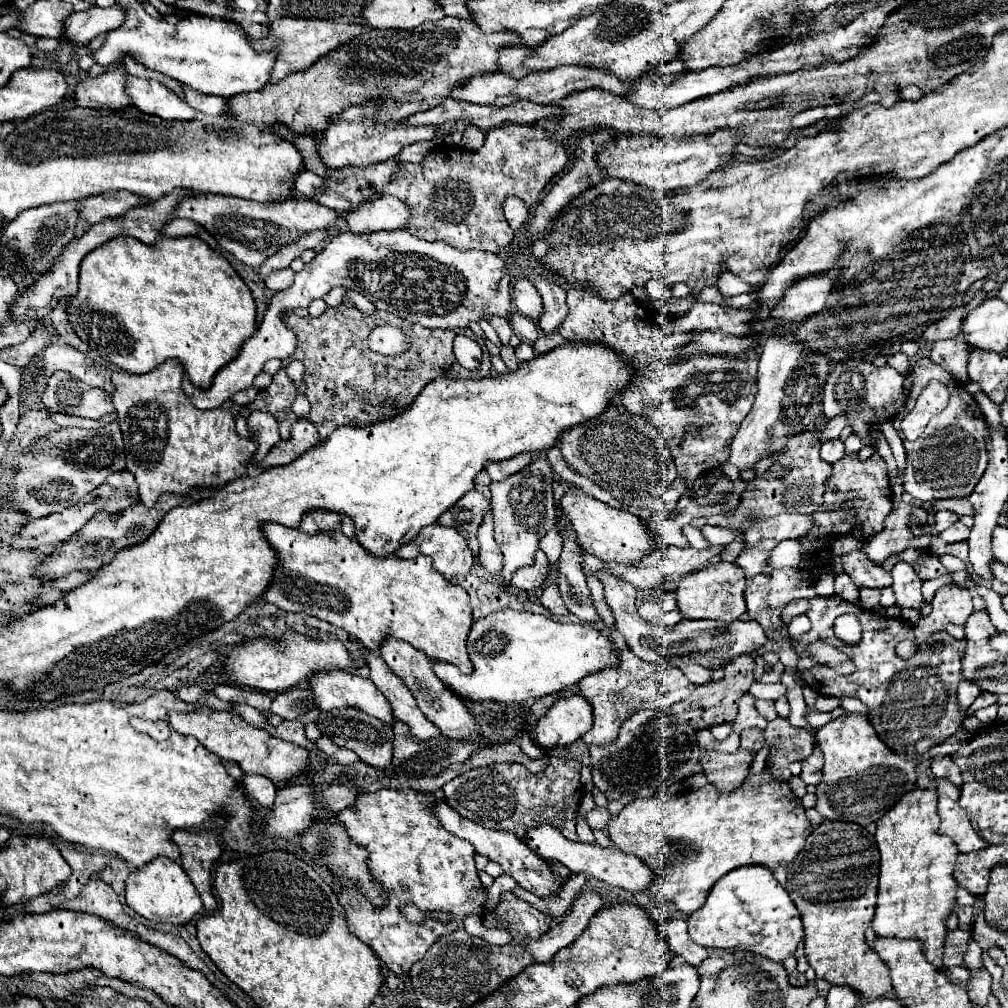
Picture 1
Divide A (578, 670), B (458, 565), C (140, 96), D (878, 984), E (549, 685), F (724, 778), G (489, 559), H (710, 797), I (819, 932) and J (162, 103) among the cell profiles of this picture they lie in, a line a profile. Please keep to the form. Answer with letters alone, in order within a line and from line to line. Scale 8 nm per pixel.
A E
B
C J
D I
F
G
H

